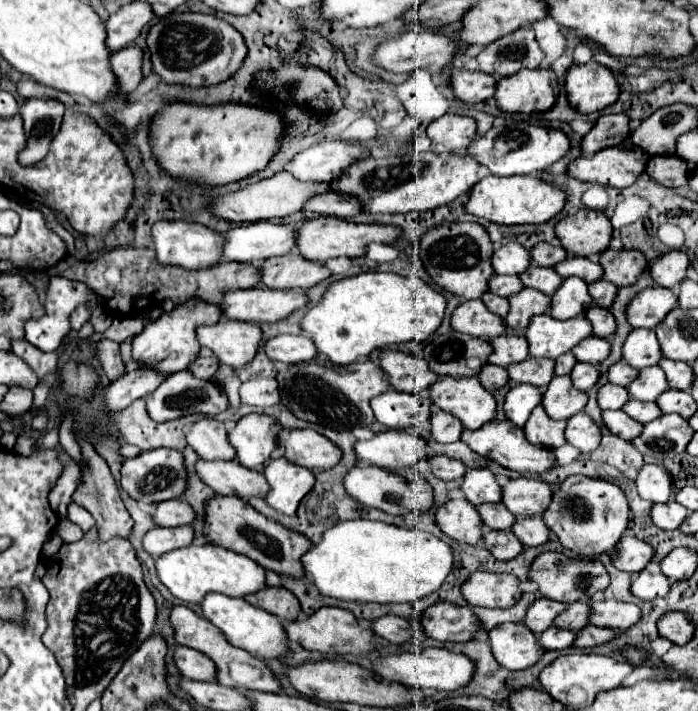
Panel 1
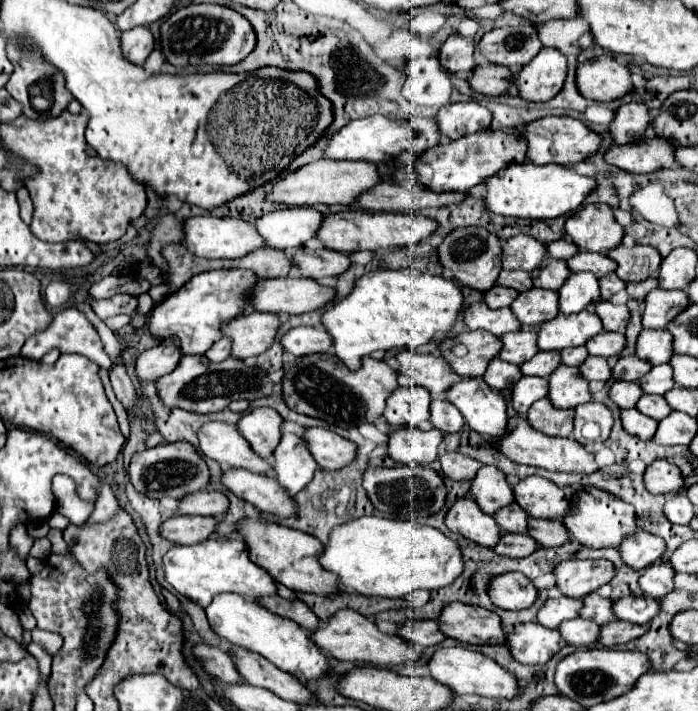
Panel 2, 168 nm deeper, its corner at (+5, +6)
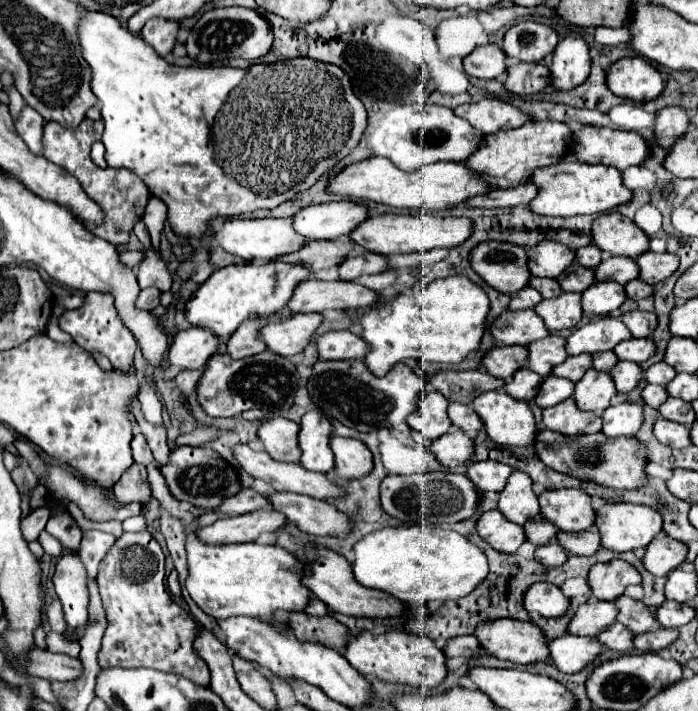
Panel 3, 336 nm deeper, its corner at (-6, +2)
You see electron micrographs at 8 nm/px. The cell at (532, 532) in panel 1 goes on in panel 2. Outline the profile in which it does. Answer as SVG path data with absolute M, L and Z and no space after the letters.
M529 519L527 533L543 547L557 547L567 541L567 529L559 519Z

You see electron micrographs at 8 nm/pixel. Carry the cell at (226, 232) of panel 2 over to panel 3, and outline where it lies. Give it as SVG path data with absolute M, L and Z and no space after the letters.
M292 217L284 219L232 219L226 221L216 233L214 241L228 253L242 257L244 261L272 261L282 255L294 253L306 245L306 237L296 233Z

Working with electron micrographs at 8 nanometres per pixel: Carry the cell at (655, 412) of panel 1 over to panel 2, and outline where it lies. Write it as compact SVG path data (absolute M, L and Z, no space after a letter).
M643 395L643 397L637 401L635 409L639 409L643 415L649 415L651 419L657 419L657 421L665 419L665 417L671 413L667 401L665 401L661 395Z

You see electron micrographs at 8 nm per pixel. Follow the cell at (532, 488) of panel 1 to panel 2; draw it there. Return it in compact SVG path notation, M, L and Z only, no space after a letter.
M525 477L513 487L515 503L527 515L537 519L561 519L569 509L569 495L553 481L543 477Z

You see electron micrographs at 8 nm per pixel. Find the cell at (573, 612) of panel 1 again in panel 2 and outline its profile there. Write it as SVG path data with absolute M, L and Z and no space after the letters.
M589 593L587 597L583 597L583 607L581 607L579 615L581 615L581 619L595 621L597 625L605 625L615 619L613 611L611 611L611 599L603 599L597 593Z

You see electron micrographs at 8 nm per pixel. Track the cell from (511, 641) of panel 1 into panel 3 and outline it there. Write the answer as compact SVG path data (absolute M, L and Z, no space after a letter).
M566 633L564 637L550 639L550 663L562 673L578 673L588 667L606 647L596 637L576 637Z

